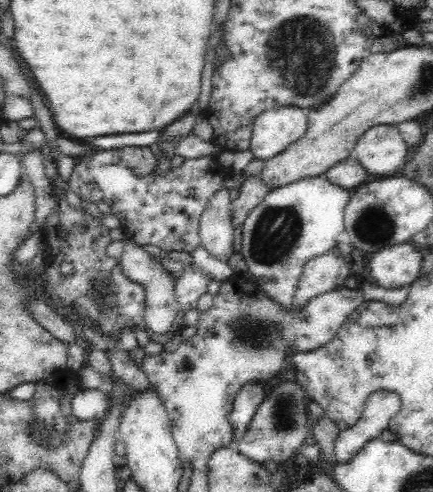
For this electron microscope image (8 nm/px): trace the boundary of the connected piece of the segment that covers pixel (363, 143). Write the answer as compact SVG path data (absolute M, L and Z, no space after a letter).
M376 125L368 128L356 141L353 150L368 174L397 174L406 163L409 145L395 125Z

